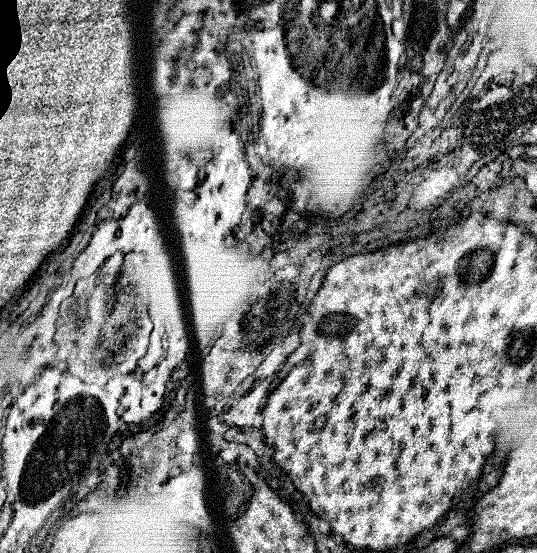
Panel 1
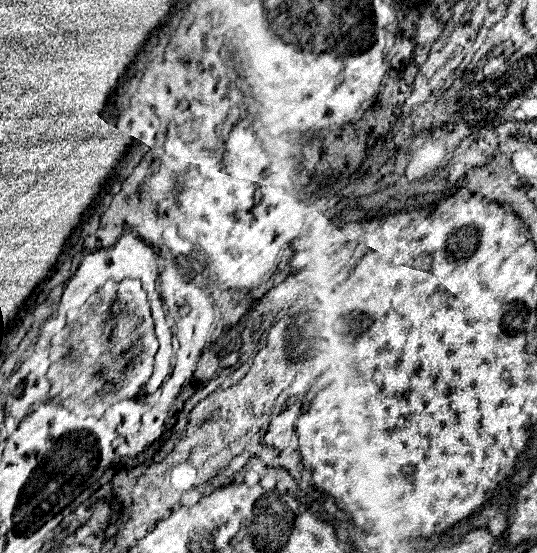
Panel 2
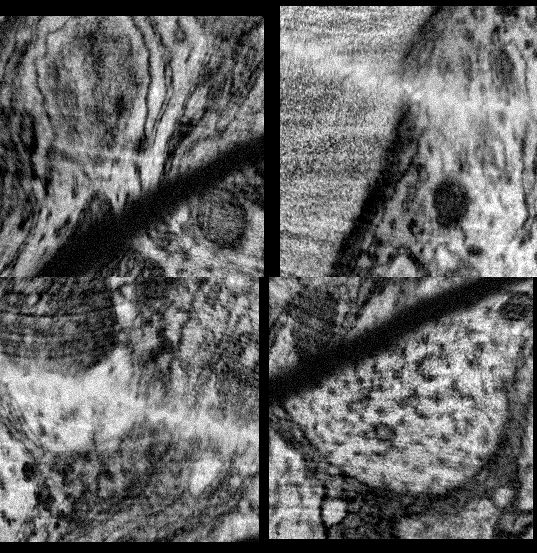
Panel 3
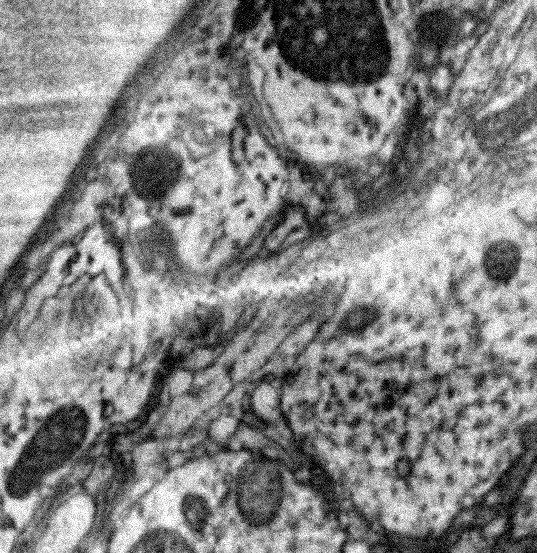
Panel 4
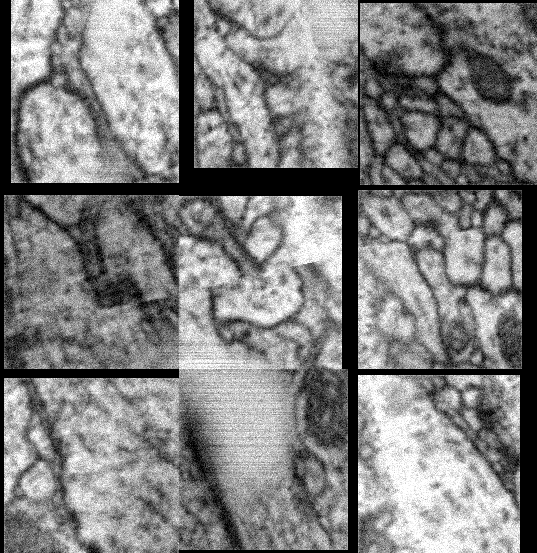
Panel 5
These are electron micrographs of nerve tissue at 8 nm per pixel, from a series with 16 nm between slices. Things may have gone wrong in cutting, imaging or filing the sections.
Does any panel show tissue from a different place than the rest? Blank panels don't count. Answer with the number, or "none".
5

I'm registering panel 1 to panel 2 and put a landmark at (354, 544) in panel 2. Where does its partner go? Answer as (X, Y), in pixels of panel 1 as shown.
(310, 528)

